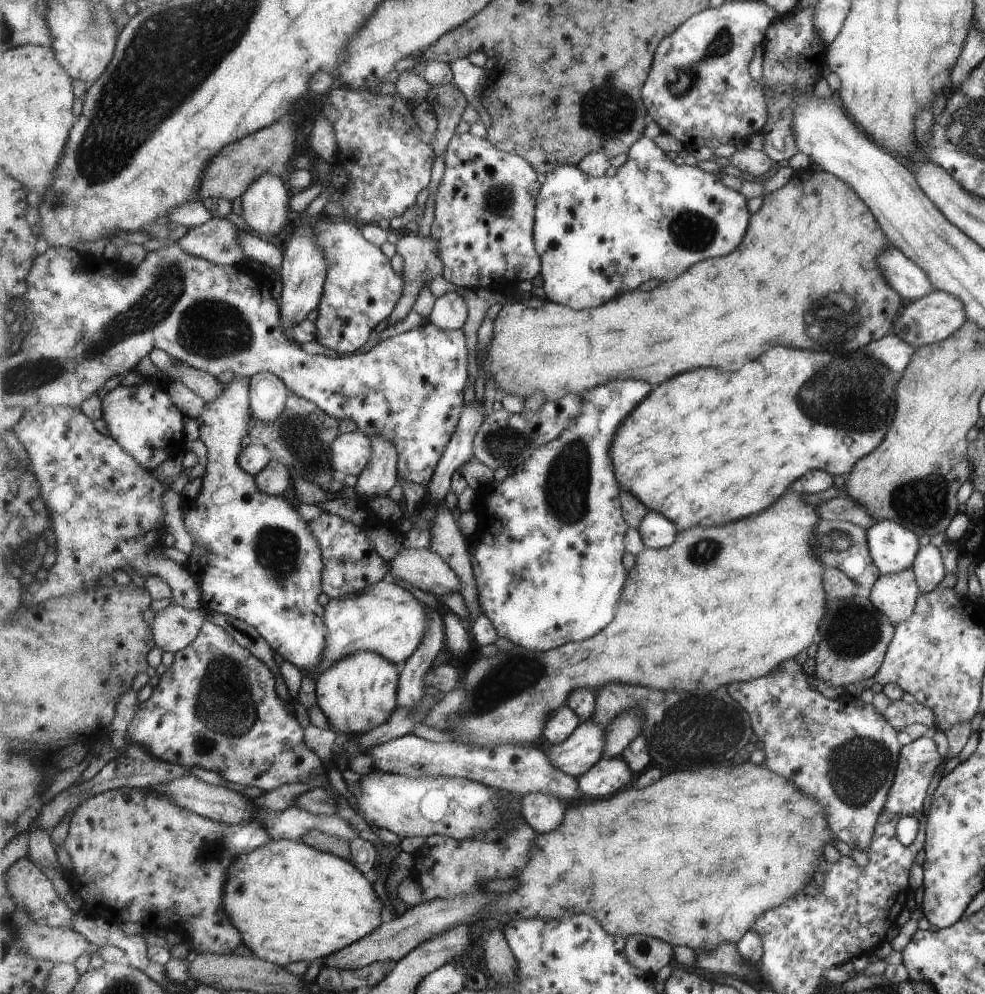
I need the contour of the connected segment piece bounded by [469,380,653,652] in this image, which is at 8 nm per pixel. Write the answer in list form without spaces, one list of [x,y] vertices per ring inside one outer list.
[[[625,380],[625,382],[611,382],[607,386],[599,386],[589,392],[585,398],[582,415],[570,422],[571,426],[561,433],[559,438],[548,442],[538,448],[517,470],[510,472],[501,483],[493,482],[491,485],[483,485],[476,491],[477,506],[474,512],[479,514],[480,523],[474,534],[469,537],[469,552],[471,552],[472,565],[479,588],[479,596],[482,604],[482,612],[493,621],[499,636],[531,650],[551,650],[559,648],[573,640],[587,640],[593,638],[597,632],[601,632],[613,618],[619,609],[620,598],[623,597],[624,588],[628,581],[628,568],[624,563],[625,534],[629,530],[622,507],[622,488],[615,476],[615,466],[611,460],[612,442],[616,439],[621,421],[627,418],[627,414],[637,408],[649,394],[653,392],[653,386],[649,382],[637,382],[637,380]]]

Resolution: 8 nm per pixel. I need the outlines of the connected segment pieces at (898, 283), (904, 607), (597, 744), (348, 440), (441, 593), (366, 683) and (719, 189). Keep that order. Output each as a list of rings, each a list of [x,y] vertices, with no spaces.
[[[891,245],[877,258],[877,264],[904,302],[915,301],[933,290],[926,272]]]
[[[909,568],[896,573],[880,574],[866,594],[873,606],[895,626],[911,616],[920,593],[915,575]]]
[[[583,721],[566,741],[550,744],[545,752],[555,767],[579,778],[603,758],[606,738],[606,727]]]
[[[359,431],[340,434],[332,444],[332,465],[338,476],[364,472],[372,457],[372,440]]]
[[[403,547],[390,562],[389,578],[403,580],[413,587],[441,599],[453,591],[461,592],[462,584],[456,570],[430,548]]]
[[[357,651],[321,672],[315,681],[316,702],[328,716],[332,730],[343,735],[360,735],[387,722],[398,707],[401,667],[376,652]]]
[[[645,136],[632,146],[632,154],[614,176],[592,177],[577,165],[563,165],[542,178],[539,196],[534,234],[543,265],[545,300],[575,310],[601,306],[651,278],[679,278],[685,270],[705,259],[717,258],[717,254],[729,256],[743,242],[752,218],[749,199],[727,186],[719,174],[671,159]]]

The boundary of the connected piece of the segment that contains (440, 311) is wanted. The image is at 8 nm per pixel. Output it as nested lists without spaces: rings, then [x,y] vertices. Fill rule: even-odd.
[[[450,291],[438,297],[429,320],[441,328],[455,330],[465,326],[467,314],[469,308],[463,296]]]

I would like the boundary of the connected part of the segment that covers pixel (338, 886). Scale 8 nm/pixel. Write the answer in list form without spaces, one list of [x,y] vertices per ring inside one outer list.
[[[273,839],[268,842],[268,845],[260,846],[252,850],[251,853],[245,853],[243,856],[237,857],[236,861],[233,861],[233,866],[229,869],[227,885],[224,886],[223,910],[228,915],[229,920],[240,930],[243,944],[250,948],[252,955],[254,954],[264,961],[269,961],[282,967],[287,966],[287,964],[293,964],[293,962],[299,962],[299,960],[311,963],[321,958],[327,958],[329,955],[351,946],[354,942],[367,936],[367,933],[372,933],[383,924],[383,916],[381,916],[383,900],[377,896],[372,881],[372,877],[362,873],[353,862],[337,855],[317,850],[302,840]]]

